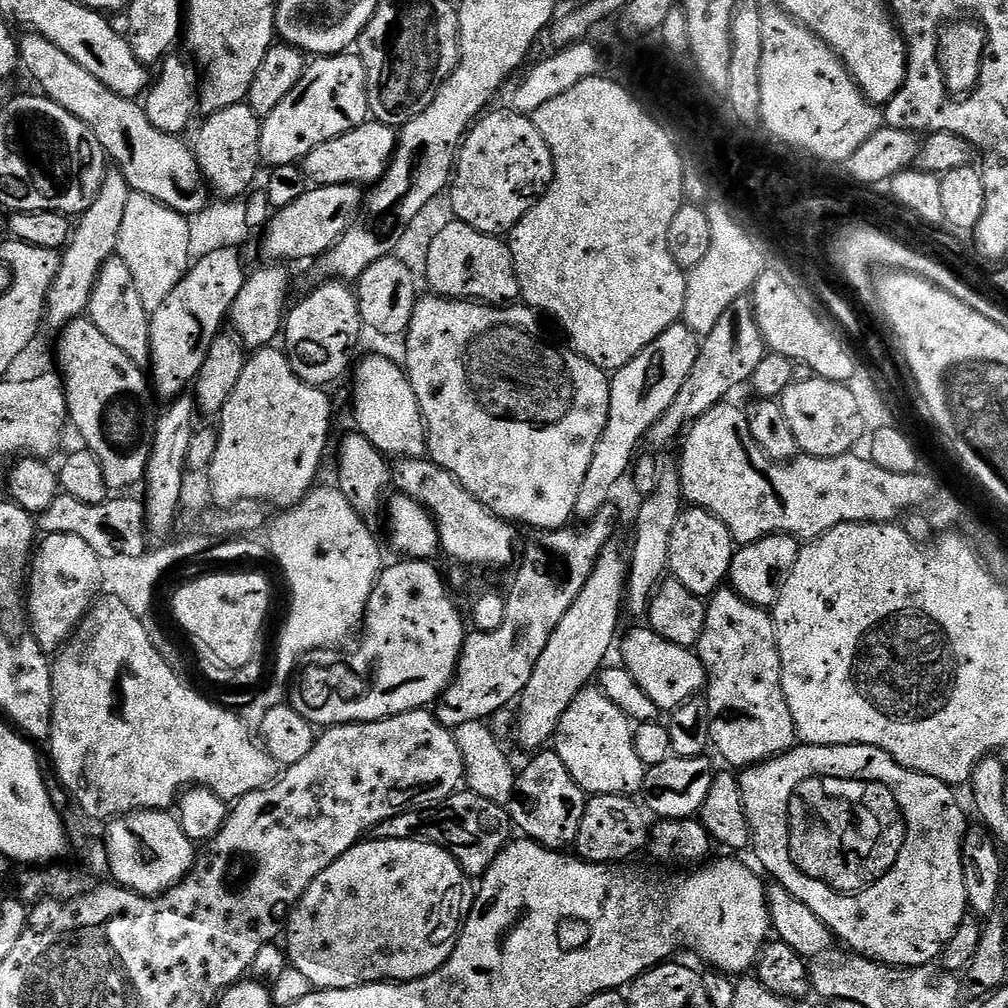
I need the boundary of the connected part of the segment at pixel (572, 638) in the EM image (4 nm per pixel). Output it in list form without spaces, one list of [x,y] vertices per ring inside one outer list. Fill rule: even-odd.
[[[609,546],[602,550],[602,554],[598,558],[598,562],[594,566],[592,571],[592,577],[586,582],[586,586],[582,586],[582,594],[578,594],[578,598],[574,598],[574,606],[570,606],[570,610],[566,610],[566,614],[562,614],[562,622],[558,622],[558,626],[554,626],[554,634],[550,634],[550,642],[546,642],[546,650],[542,650],[542,654],[538,658],[538,662],[534,666],[534,670],[530,674],[530,682],[526,682],[523,692],[518,697],[518,705],[520,704],[520,713],[516,716],[516,740],[524,748],[532,748],[531,750],[540,750],[545,747],[544,744],[555,737],[559,727],[562,714],[566,714],[566,710],[570,706],[570,702],[574,702],[574,698],[578,695],[582,689],[589,687],[597,679],[598,673],[601,668],[605,667],[606,661],[604,660],[608,656],[608,651],[613,651],[614,645],[618,640],[618,632],[616,636],[616,627],[620,624],[620,608],[622,607],[626,598],[625,590],[628,578],[628,562],[625,553],[615,552],[615,547]]]

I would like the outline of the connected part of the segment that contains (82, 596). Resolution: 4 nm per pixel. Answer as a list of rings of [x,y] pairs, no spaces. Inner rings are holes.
[[[74,534],[45,535],[30,560],[29,631],[46,654],[57,653],[88,613],[100,588],[100,557]],[[44,539],[44,541],[42,541]],[[93,595],[93,596],[92,596]]]

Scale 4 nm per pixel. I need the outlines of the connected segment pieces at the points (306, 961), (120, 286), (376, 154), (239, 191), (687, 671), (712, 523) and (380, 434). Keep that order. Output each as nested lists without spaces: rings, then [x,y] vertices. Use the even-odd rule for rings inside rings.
[[[413,838],[410,840],[374,840],[361,839],[359,844],[346,850],[342,858],[338,858],[302,894],[302,898],[296,903],[286,921],[286,940],[288,936],[288,960],[291,967],[300,973],[312,984],[313,989],[346,990],[357,988],[363,984],[379,984],[381,982],[403,982],[405,980],[417,980],[437,972],[452,956],[453,947],[459,937],[461,927],[466,919],[466,913],[470,907],[470,888],[468,873],[460,869],[460,864],[451,852],[439,842],[431,844],[428,840]]]
[[[119,254],[111,256],[102,266],[98,278],[94,282],[94,290],[90,294],[86,313],[87,319],[92,320],[94,326],[98,326],[98,330],[102,330],[102,334],[106,334],[106,338],[110,338],[110,342],[114,342],[114,346],[118,346],[118,350],[122,350],[122,354],[126,354],[126,358],[130,358],[130,362],[144,366],[149,363],[151,356],[149,315],[145,306],[142,306],[141,299],[138,298],[138,289],[134,287],[134,277],[130,274],[126,262],[122,262]]]
[[[369,118],[354,130],[314,146],[302,161],[304,176],[317,188],[339,184],[371,186],[386,174],[388,163],[396,152],[397,139],[398,132],[393,125]]]
[[[246,102],[218,110],[203,121],[196,136],[194,151],[204,182],[220,198],[240,198],[253,187],[256,167],[261,167],[260,126],[261,117]]]
[[[641,626],[633,632],[623,633],[618,644],[622,667],[646,690],[650,702],[661,710],[671,710],[685,704],[705,687],[704,663],[693,649],[683,648],[674,642],[666,642],[653,628]]]
[[[692,506],[681,511],[674,534],[670,534],[668,572],[671,579],[682,582],[690,594],[708,598],[727,581],[733,551],[734,541],[728,527],[706,509]]]
[[[368,356],[356,368],[356,385],[352,388],[352,408],[356,411],[358,432],[373,443],[387,458],[423,457],[428,451],[428,427],[418,406],[418,398],[408,381],[407,371],[384,356]]]

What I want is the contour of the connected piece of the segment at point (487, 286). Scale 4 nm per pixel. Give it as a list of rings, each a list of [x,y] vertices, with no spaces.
[[[453,219],[428,244],[428,257],[424,260],[424,276],[433,293],[438,296],[451,296],[454,300],[475,300],[497,306],[507,305],[520,295],[518,278],[514,270],[514,258],[507,243],[500,236],[488,236],[485,232],[474,230],[469,224]]]

